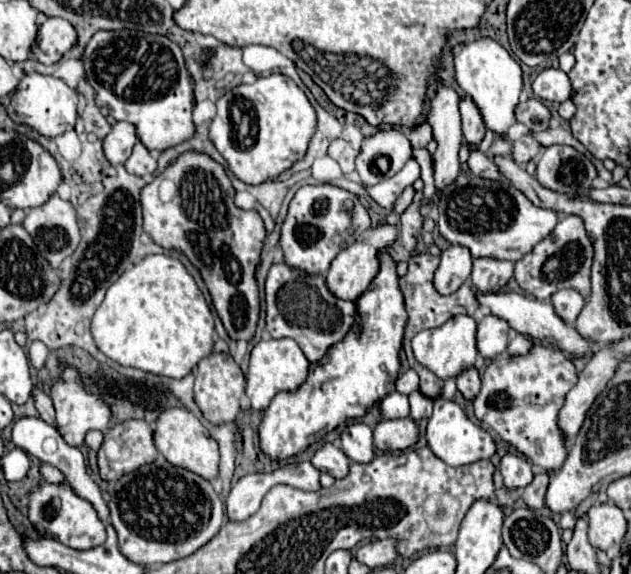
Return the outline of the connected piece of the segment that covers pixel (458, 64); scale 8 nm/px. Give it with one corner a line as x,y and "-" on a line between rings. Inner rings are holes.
480,37
472,43
458,43
452,47
454,79
462,91
480,107
484,123
494,133
506,133
516,123
514,107
522,91
522,69
514,57
492,37

